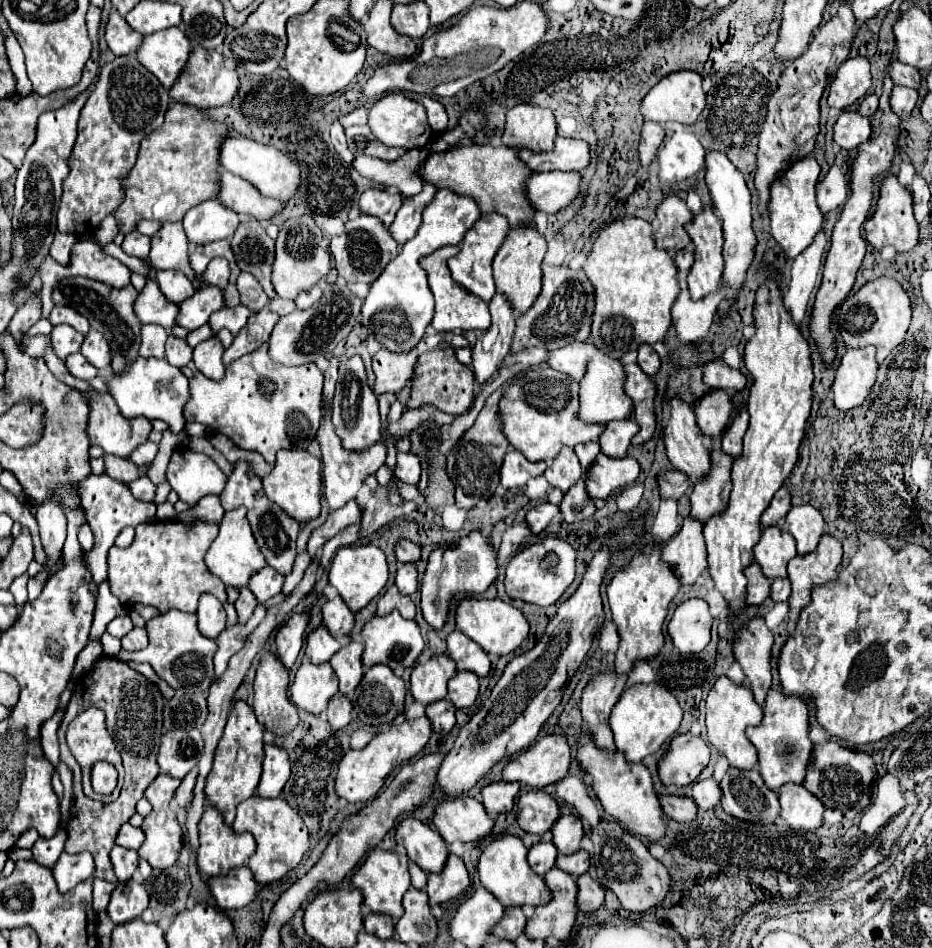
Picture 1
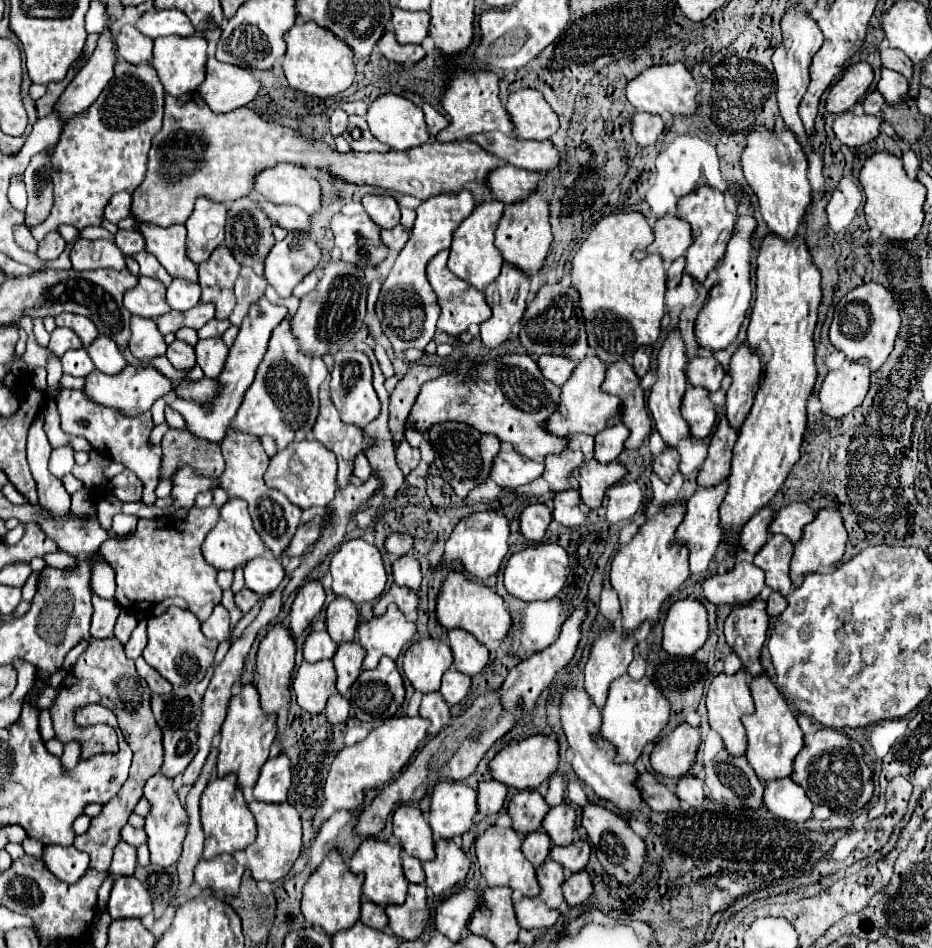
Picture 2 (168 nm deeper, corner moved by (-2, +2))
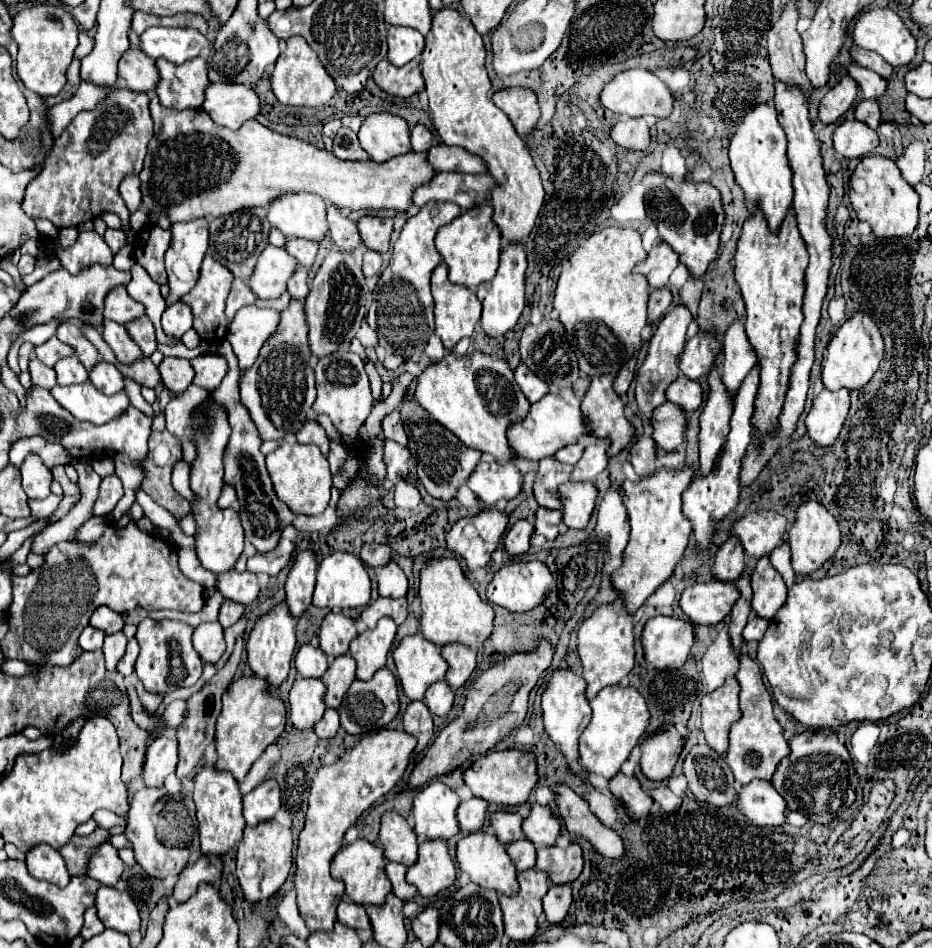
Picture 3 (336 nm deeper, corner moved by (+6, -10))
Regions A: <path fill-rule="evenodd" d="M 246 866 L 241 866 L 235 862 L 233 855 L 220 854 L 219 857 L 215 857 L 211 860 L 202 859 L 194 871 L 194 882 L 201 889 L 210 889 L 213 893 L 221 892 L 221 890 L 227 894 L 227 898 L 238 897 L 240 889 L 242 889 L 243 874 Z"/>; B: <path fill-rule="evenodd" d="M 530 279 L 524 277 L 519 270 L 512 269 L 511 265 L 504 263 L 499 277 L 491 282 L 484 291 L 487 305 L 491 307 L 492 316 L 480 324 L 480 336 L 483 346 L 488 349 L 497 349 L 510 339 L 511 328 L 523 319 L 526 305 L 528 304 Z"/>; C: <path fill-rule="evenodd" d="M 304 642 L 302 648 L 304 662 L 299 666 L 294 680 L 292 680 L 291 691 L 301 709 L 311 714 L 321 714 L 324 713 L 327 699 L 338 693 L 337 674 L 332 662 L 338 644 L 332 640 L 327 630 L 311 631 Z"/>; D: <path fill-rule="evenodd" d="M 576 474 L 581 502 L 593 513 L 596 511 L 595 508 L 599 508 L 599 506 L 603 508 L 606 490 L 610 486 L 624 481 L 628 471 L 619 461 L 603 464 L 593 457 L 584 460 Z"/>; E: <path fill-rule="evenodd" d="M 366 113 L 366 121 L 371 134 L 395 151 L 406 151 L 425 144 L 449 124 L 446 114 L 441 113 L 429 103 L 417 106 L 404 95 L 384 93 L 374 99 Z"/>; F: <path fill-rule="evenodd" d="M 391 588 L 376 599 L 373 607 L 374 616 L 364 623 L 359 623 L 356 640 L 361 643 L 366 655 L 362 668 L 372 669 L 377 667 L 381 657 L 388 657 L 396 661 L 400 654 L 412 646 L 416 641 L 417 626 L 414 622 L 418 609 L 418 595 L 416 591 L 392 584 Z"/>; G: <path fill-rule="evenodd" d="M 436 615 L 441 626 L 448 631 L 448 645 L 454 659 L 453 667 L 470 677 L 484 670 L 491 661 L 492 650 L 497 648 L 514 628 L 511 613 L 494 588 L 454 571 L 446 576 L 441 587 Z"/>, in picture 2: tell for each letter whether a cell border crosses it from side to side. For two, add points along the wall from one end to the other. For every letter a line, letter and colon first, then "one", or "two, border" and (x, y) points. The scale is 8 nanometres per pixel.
A: one
B: one
C: two, border (331, 659), (320, 659), (315, 662), (304, 661)
D: one
E: two, border (421, 106), (428, 136), (431, 139)
F: two, border (374, 615), (381, 615), (393, 602), (404, 613), (412, 616)
G: two, border (447, 630), (453, 628), (464, 629), (491, 650)

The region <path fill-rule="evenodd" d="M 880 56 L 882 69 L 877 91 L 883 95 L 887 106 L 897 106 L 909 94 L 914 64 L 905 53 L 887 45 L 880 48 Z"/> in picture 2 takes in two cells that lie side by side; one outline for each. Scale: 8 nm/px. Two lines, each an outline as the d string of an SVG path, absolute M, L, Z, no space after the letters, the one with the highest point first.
M885 45L880 48L880 56L882 67L902 74L902 76L907 79L912 78L914 64L911 63L911 59L909 59L905 53Z
M882 67L876 88L883 95L887 106L897 106L909 94L909 79Z

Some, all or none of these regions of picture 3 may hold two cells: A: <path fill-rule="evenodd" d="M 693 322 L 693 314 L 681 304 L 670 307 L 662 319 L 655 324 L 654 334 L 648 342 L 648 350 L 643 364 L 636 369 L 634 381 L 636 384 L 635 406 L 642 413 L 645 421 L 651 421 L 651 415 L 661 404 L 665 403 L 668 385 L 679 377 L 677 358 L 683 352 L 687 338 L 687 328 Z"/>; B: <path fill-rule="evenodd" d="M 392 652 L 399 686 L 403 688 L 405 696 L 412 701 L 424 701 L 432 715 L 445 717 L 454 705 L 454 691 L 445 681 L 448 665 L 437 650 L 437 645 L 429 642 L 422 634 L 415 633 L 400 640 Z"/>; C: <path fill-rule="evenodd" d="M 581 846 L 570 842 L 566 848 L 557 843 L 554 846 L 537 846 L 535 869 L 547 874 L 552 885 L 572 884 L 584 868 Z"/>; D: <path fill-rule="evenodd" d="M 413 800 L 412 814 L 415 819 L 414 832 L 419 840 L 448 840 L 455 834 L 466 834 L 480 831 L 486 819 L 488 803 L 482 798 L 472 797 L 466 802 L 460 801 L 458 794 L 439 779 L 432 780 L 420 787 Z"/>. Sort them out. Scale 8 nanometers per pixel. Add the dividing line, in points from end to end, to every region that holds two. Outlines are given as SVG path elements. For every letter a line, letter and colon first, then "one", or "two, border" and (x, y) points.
A: one
B: two, border (444, 679), (435, 681), (424, 692), (424, 700)
C: one
D: two, border (460, 801), (456, 808), (455, 816), (461, 833)

